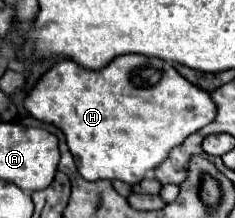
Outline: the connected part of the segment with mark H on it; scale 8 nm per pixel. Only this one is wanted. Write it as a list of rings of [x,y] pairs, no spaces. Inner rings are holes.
[[[125,54],[125,56],[121,56],[121,58],[115,58],[113,62],[109,62],[109,64],[107,64],[105,68],[101,68],[101,70],[85,70],[85,68],[81,68],[77,62],[73,62],[73,60],[61,60],[61,62],[57,62],[53,68],[49,68],[49,72],[45,72],[45,74],[37,80],[35,88],[25,96],[23,106],[25,106],[25,110],[27,110],[31,116],[35,116],[35,118],[41,120],[41,122],[49,122],[49,124],[57,126],[57,128],[65,134],[67,146],[69,146],[69,150],[71,150],[71,154],[73,154],[73,158],[75,158],[75,162],[77,162],[79,174],[81,174],[85,180],[91,180],[91,182],[95,182],[95,180],[123,180],[123,182],[127,182],[127,184],[137,184],[137,182],[141,182],[155,166],[159,166],[159,164],[167,158],[167,154],[169,154],[169,150],[171,150],[173,146],[181,144],[189,134],[197,132],[199,128],[203,128],[205,124],[209,124],[209,122],[215,118],[213,100],[211,100],[209,94],[205,94],[205,90],[201,90],[201,88],[193,86],[191,82],[187,82],[185,78],[181,78],[181,74],[177,74],[177,70],[175,70],[169,62],[161,62],[159,58],[157,58],[157,70],[155,70],[155,58],[141,56],[141,54]]]

